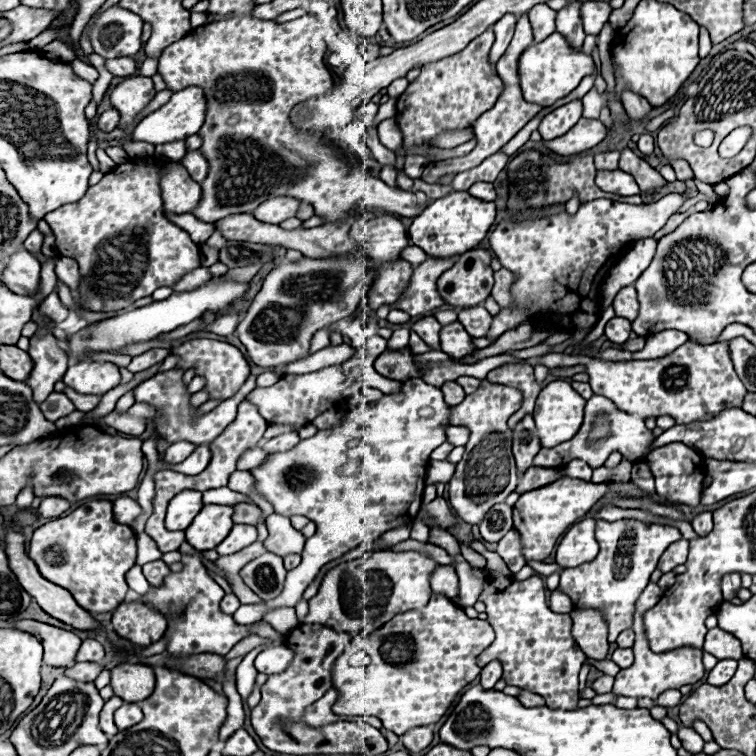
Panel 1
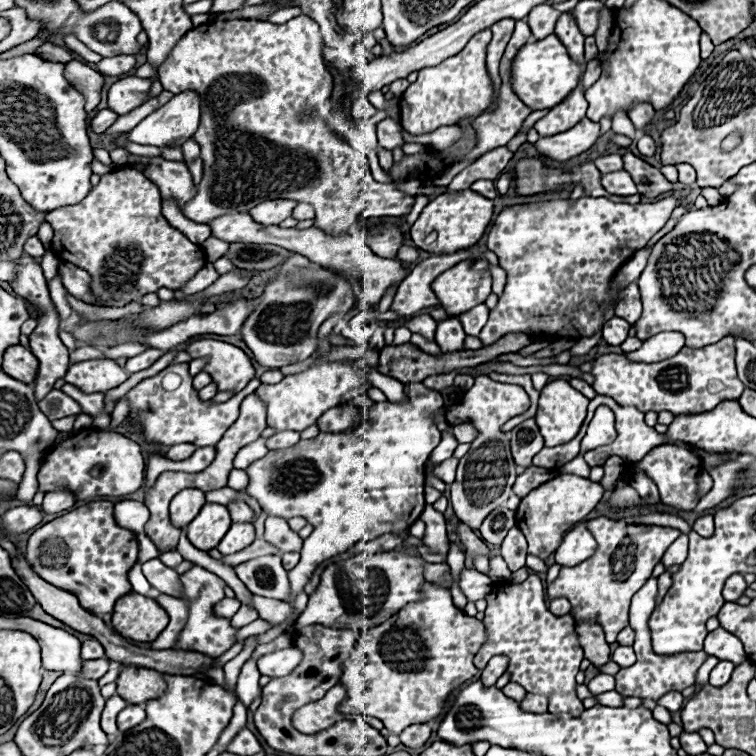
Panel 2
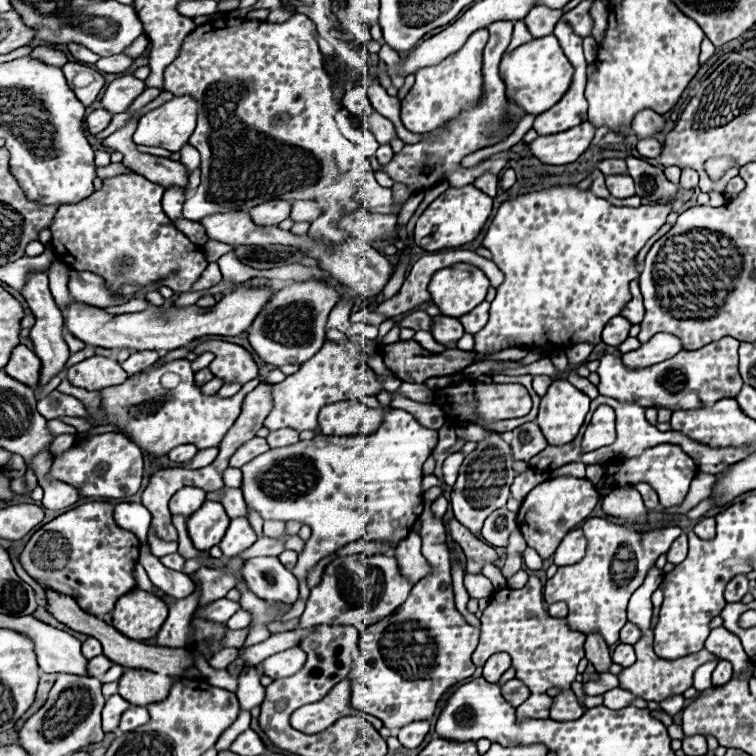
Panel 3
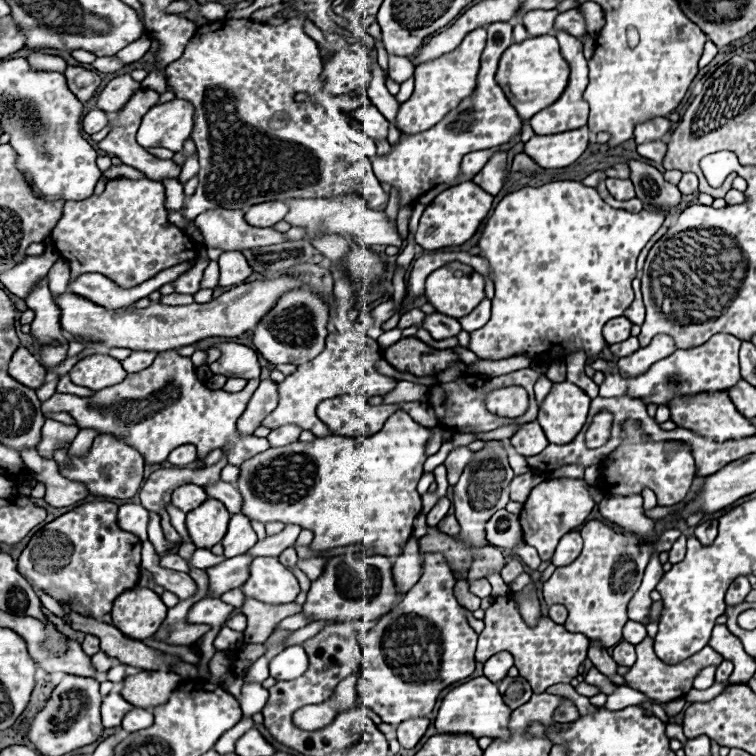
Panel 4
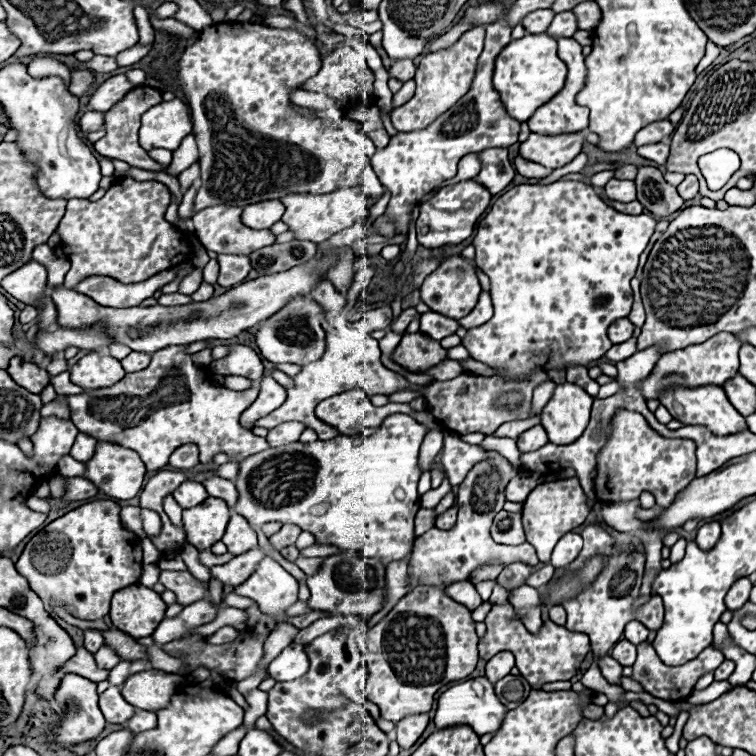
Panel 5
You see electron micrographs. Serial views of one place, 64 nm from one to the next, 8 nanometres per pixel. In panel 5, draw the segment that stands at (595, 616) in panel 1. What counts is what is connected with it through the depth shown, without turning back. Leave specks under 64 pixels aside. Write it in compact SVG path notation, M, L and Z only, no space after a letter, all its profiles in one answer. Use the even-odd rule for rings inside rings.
M608 654L602 656L602 658L598 660L598 666L600 666L604 678L606 678L610 684L620 684L622 666L620 666L616 660L612 660L612 656L608 656Z

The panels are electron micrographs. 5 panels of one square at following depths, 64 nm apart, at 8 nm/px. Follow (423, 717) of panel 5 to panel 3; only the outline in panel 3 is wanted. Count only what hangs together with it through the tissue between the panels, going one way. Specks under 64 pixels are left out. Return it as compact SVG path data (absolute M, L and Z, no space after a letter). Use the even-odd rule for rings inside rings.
M428 720L412 722L412 724L404 726L404 728L400 728L398 740L400 740L402 746L406 746L406 748L418 748L418 746L424 742L424 738L426 738L428 732L430 732L430 722L428 722Z

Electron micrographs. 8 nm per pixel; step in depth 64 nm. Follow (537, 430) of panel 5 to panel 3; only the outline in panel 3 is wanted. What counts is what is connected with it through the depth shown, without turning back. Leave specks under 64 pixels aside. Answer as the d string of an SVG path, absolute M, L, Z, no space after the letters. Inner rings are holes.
M528 422L528 424L522 424L520 428L514 428L512 436L514 436L512 450L514 450L516 460L528 462L532 456L536 456L548 446L536 422Z

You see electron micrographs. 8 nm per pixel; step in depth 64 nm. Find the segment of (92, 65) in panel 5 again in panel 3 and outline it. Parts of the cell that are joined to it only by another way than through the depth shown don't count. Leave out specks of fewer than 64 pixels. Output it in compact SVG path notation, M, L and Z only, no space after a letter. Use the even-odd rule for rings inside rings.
M116 54L116 56L106 56L106 58L100 58L96 62L96 68L100 72L106 72L106 74L120 74L124 70L128 70L132 66L134 58L126 56L126 54Z

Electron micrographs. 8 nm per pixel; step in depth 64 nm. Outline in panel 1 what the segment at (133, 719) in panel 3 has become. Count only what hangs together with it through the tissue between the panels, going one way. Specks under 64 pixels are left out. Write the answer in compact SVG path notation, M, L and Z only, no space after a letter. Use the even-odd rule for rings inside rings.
M126 702L126 704L122 704L122 706L116 710L114 720L116 720L116 726L118 726L120 730L130 728L132 724L138 724L138 722L142 720L142 710L140 710L138 704Z

